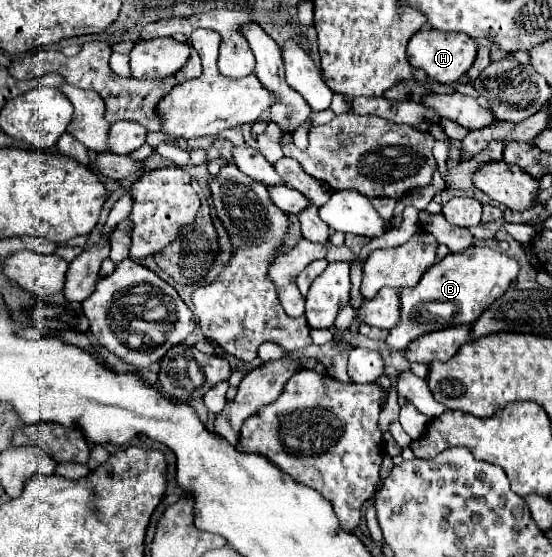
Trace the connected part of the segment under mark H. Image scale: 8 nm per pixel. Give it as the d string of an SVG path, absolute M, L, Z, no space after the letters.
M424 27L410 39L406 53L410 65L416 69L424 69L430 79L440 83L456 83L462 75L466 75L466 71L472 67L476 59L476 41L464 33L448 33Z

